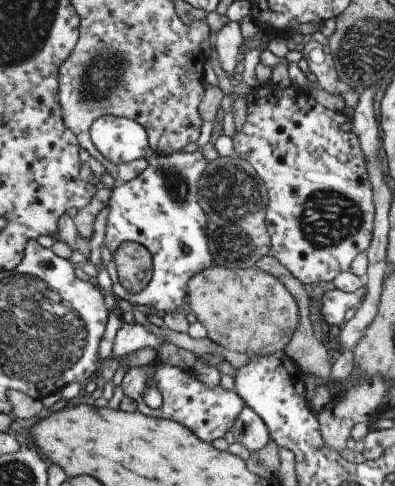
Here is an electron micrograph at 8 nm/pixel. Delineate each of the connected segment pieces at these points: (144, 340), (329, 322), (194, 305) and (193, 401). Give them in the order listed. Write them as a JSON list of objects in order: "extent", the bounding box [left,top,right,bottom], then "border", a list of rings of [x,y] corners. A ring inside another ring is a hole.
[{"extent":[111,322,160,358],"border":[[[123,322],[113,338],[111,357],[125,358],[141,348],[151,348],[156,351],[160,344],[159,338],[149,333],[145,327]]]},{"extent":[320,287,365,326],"border":[[[365,287],[347,293],[341,290],[325,291],[321,296],[320,313],[327,326],[339,326],[349,308],[358,307],[365,294]]]},{"extent":[185,264,298,357],"border":[[[213,264],[188,280],[185,301],[213,344],[225,350],[244,353],[247,357],[283,351],[298,324],[298,308],[293,296],[287,292],[280,280],[257,270],[255,266],[248,269],[229,269]]]},{"extent":[120,359,245,444],"border":[[[156,359],[147,365],[127,368],[120,386],[123,394],[135,402],[137,412],[178,422],[207,444],[217,438],[223,438],[224,434],[231,430],[237,414],[245,408],[243,400],[234,391],[223,389],[219,384],[207,388],[190,371],[173,366],[166,360],[162,362]],[[147,384],[155,384],[157,392],[161,394],[162,403],[157,409],[151,409],[143,402],[143,390],[147,388]]]}]

